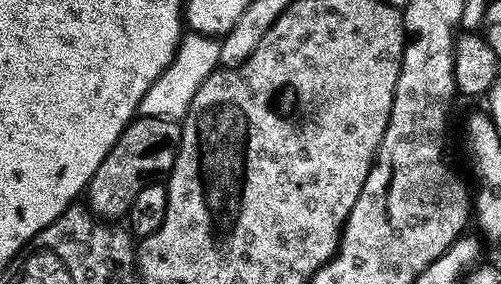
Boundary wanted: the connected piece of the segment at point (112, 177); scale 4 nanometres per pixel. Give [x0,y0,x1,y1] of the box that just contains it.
[87,115,181,221]

